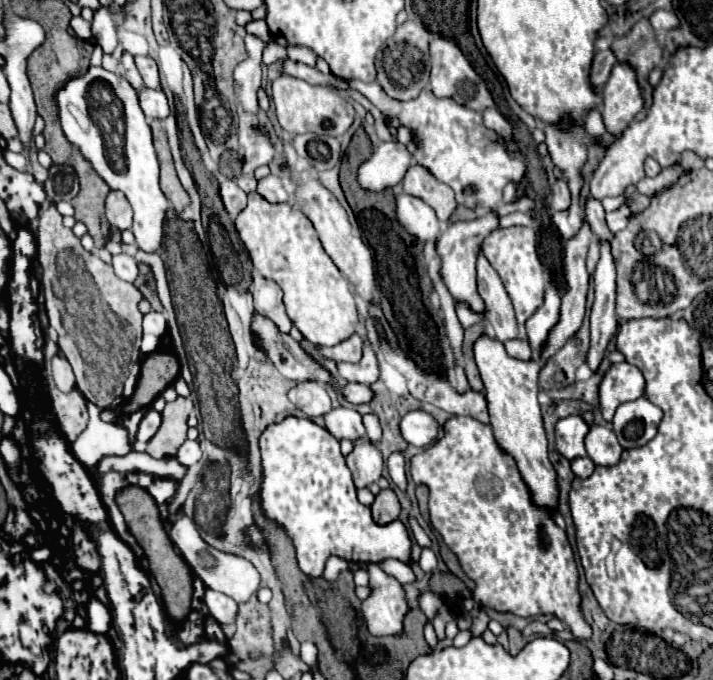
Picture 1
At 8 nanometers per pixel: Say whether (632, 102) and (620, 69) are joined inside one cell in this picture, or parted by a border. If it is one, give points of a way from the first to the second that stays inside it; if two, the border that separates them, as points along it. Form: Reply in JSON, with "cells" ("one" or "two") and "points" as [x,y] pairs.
{"cells":"one","points":[[631,86]]}

